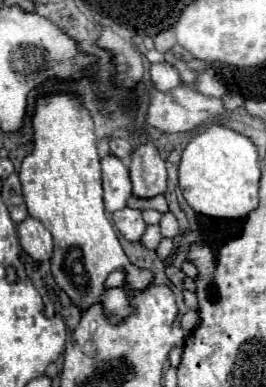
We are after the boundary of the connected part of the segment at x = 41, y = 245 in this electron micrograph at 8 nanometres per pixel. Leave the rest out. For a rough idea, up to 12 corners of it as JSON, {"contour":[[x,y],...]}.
{"contour":[[32,216],[16,226],[22,250],[36,262],[50,260],[52,234]]}

